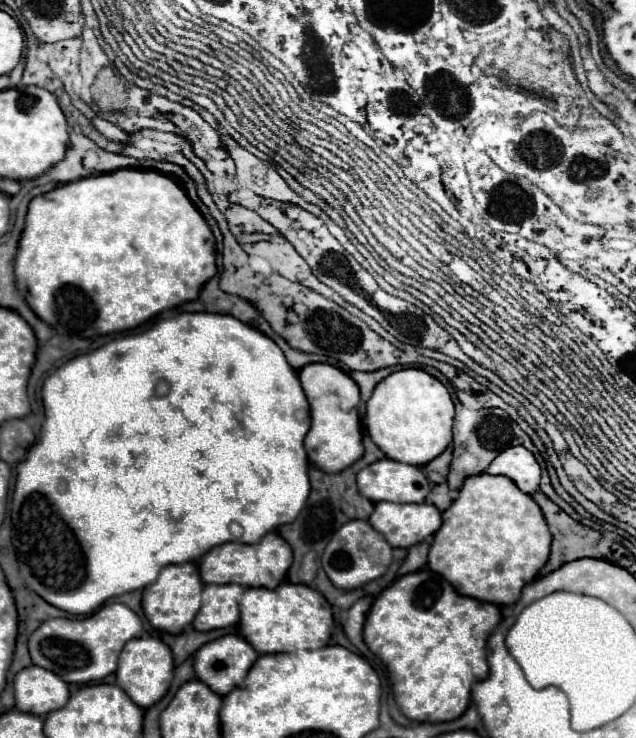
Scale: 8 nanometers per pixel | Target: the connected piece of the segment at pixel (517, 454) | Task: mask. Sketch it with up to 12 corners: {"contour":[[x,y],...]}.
{"contour":[[525,446],[501,452],[489,474],[511,478],[525,494],[539,490],[541,466]]}

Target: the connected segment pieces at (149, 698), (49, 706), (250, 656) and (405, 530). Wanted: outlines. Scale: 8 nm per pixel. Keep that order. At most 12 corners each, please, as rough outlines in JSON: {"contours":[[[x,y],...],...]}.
{"contours":[[[157,636],[133,638],[117,686],[141,708],[165,696],[173,654]],[[29,666],[13,680],[15,708],[35,716],[65,706],[69,686]],[[237,634],[203,644],[193,668],[225,696],[259,654]],[[377,502],[369,518],[407,548],[441,526],[437,506]]]}

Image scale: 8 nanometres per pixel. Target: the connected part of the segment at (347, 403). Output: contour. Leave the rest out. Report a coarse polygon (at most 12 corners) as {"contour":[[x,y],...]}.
{"contour":[[331,364],[299,380],[311,406],[305,450],[341,472],[363,456],[359,386]]}

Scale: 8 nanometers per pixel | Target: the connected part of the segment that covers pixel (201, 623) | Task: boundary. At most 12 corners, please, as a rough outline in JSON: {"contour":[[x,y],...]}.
{"contour":[[207,584],[193,626],[201,632],[239,620],[237,584]]}

